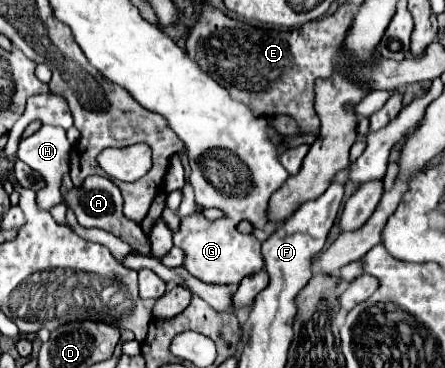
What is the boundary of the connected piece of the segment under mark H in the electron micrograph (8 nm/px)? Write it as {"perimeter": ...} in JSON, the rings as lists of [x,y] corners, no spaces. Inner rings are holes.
{"perimeter":[[[41,125],[39,131],[35,131],[31,137],[27,137],[19,143],[19,151],[17,151],[19,159],[25,161],[32,170],[45,179],[45,187],[37,195],[37,203],[45,211],[49,211],[57,201],[61,201],[59,187],[61,187],[63,175],[69,173],[69,153],[71,153],[71,143],[65,135],[65,129],[53,127],[53,125]]]}

